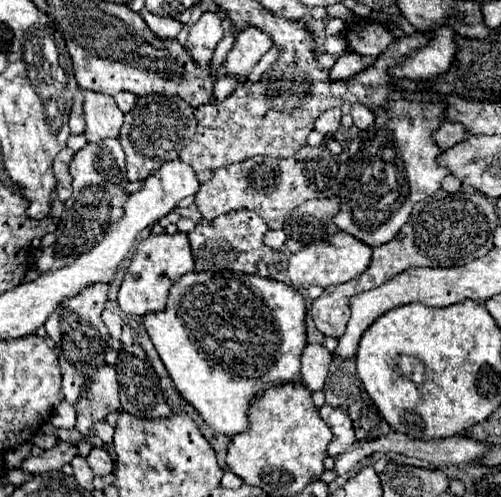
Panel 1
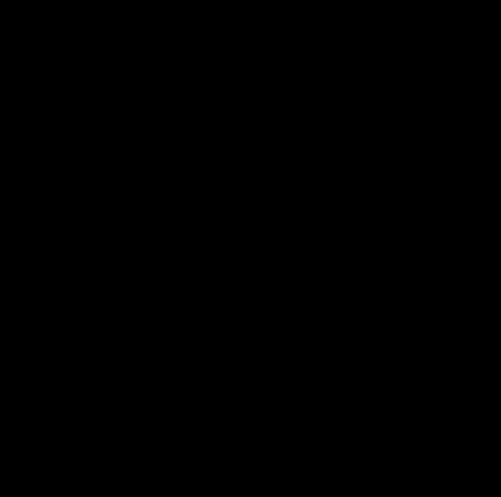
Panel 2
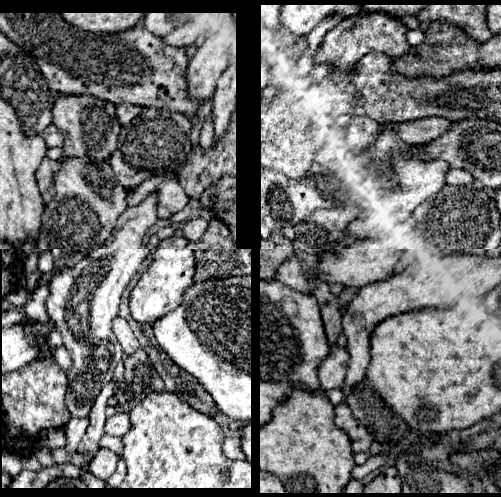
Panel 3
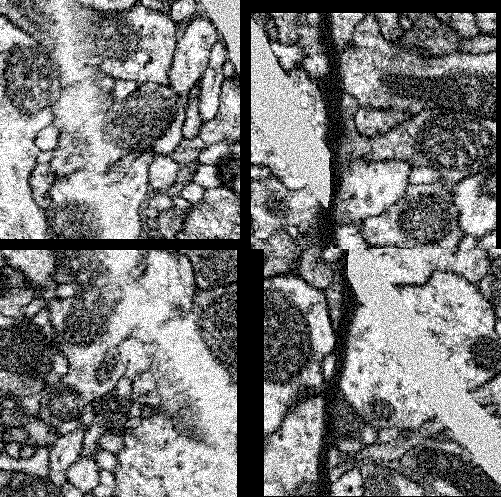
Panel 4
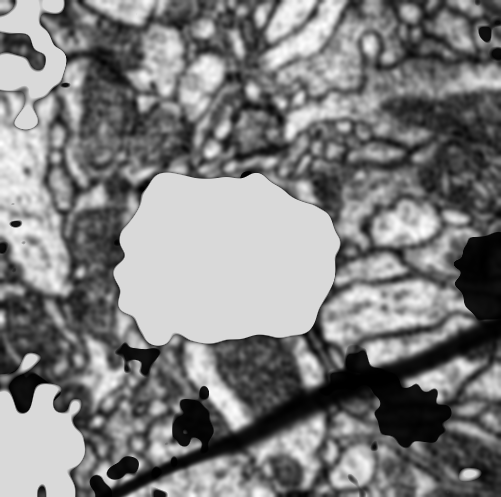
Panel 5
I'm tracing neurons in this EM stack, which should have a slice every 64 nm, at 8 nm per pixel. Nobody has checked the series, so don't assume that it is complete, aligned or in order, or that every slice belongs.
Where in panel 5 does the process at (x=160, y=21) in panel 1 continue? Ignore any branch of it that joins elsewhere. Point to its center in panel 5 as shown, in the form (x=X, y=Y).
(x=204, y=29)

